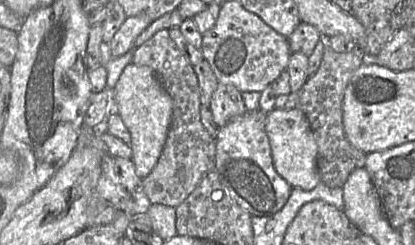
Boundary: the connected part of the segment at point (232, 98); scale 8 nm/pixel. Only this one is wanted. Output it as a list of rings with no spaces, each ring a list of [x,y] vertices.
[[[218,83],[212,96],[209,108],[214,122],[220,128],[231,119],[247,112],[242,92],[233,85]]]

